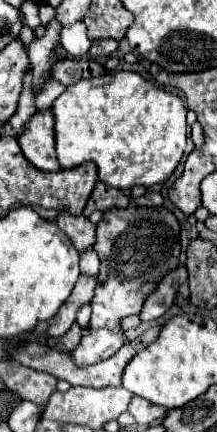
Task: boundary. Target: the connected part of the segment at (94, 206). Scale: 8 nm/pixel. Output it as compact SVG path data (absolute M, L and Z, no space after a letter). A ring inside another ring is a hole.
M98 182L88 198L88 204L84 208L84 216L90 216L94 210L108 210L108 208L126 208L130 202L130 198L112 186L106 186L102 182Z

